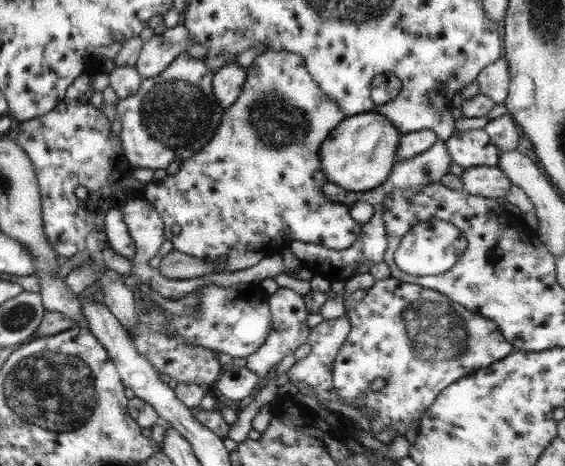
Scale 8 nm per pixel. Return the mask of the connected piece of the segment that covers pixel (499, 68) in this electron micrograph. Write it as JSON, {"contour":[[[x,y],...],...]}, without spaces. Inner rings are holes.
{"contour":[[[497,58],[477,75],[478,92],[495,104],[503,104],[507,97],[509,75],[504,58]]]}

